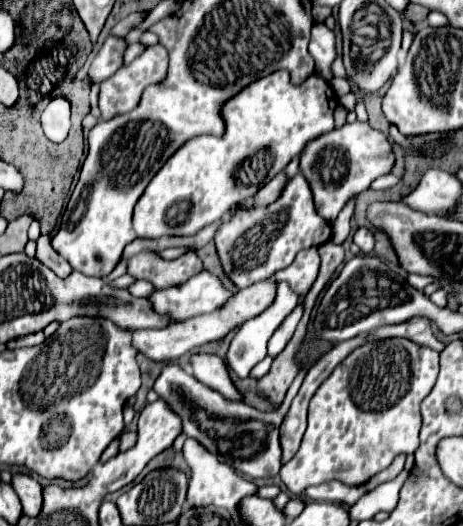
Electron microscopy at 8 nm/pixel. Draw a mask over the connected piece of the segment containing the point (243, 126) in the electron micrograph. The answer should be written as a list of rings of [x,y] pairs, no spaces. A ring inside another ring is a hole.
[[[275,71],[245,87],[239,95],[223,105],[227,131],[223,137],[201,135],[187,141],[161,171],[151,179],[145,193],[137,201],[133,229],[137,237],[155,239],[161,235],[195,235],[203,227],[219,221],[243,199],[249,199],[259,187],[237,181],[239,165],[271,145],[277,145],[281,169],[305,149],[305,143],[333,129],[333,109],[329,105],[329,83],[319,75],[311,75],[301,85],[293,85],[289,71]]]

